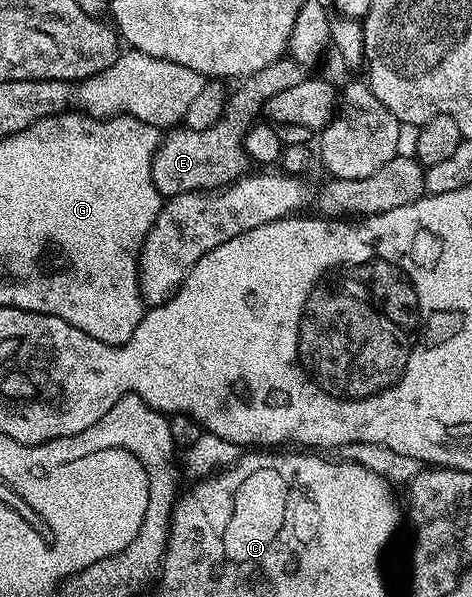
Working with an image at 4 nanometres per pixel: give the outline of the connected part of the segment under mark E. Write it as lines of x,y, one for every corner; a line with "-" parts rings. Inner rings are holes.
288,59
267,63
263,71
255,71
240,82
237,90
228,94
225,113
214,125
203,130
173,127
160,138
153,156
151,175
162,198
180,193
204,193
210,189
224,189
250,172
251,160
244,147
245,133
262,116
265,101
287,87
304,81
306,66

